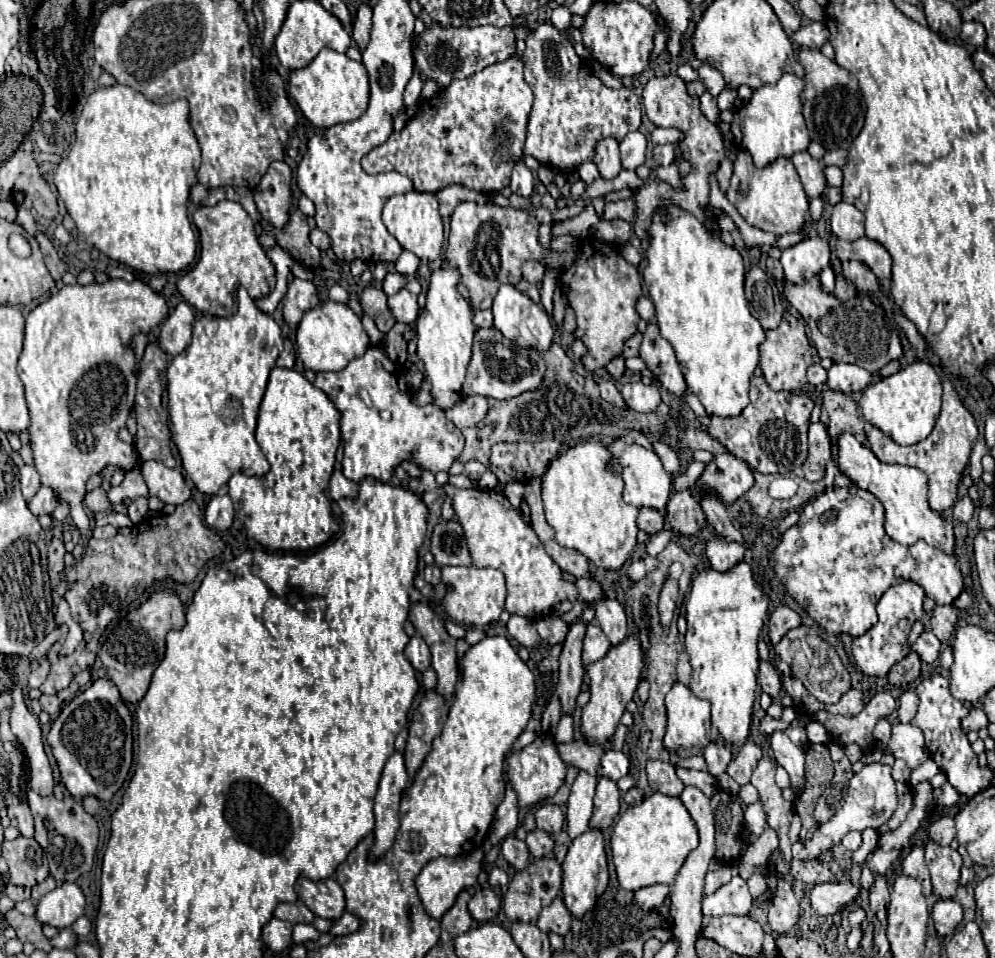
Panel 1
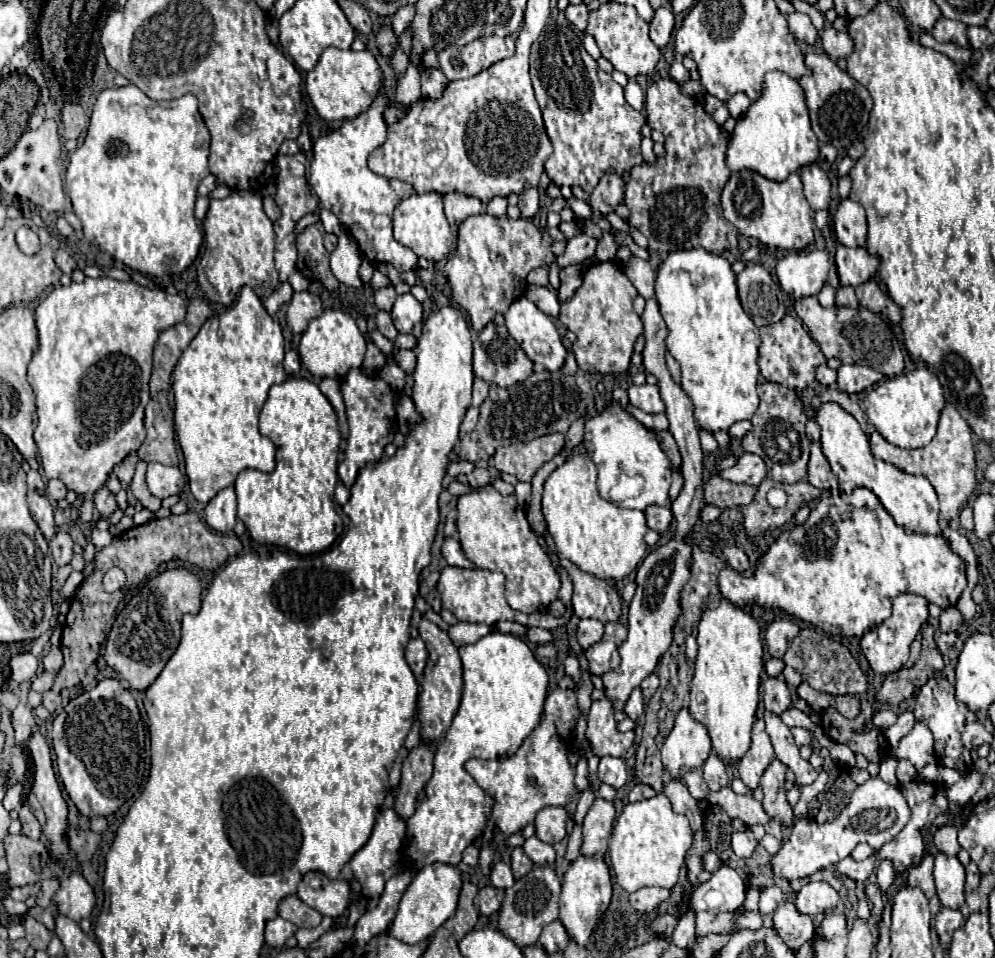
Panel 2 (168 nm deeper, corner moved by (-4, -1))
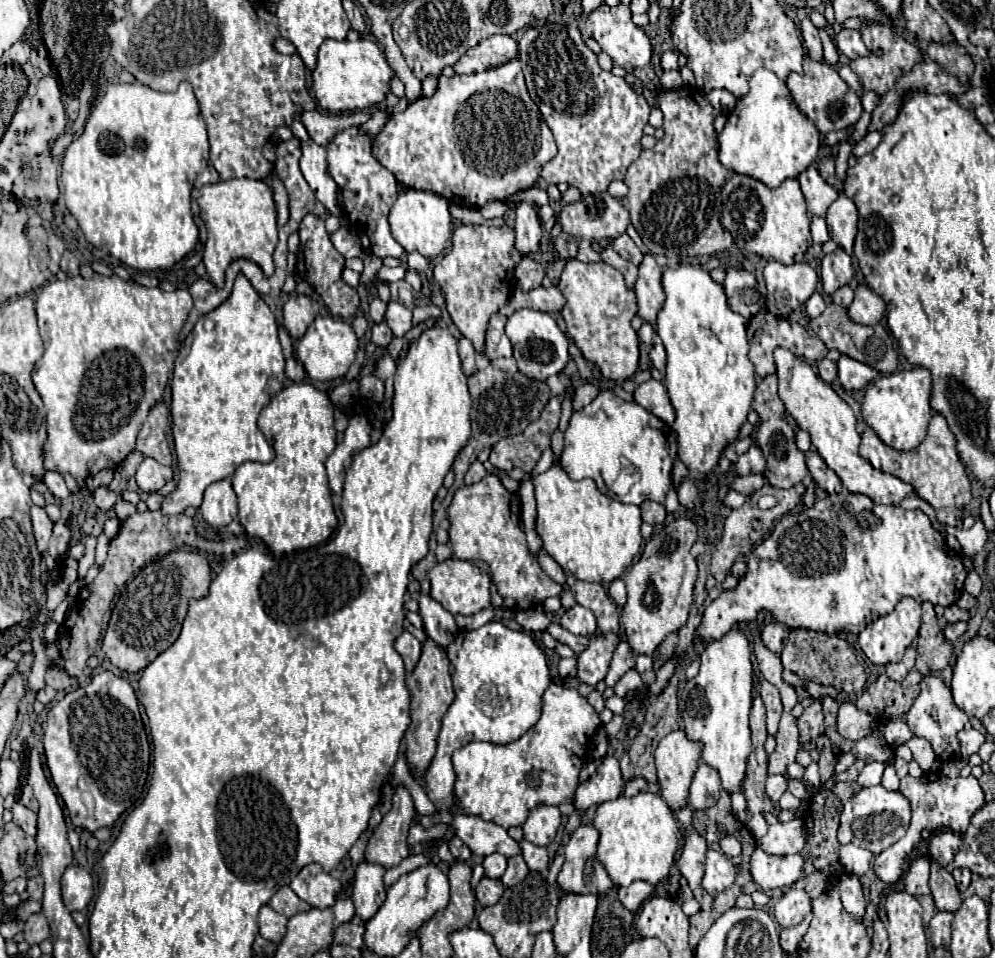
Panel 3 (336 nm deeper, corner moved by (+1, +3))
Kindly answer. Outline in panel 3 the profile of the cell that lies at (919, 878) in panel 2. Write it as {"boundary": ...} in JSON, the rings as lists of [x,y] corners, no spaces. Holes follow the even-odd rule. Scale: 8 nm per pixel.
{"boundary":[[[917,858],[913,860],[909,872],[905,874],[905,892],[913,896],[929,894],[929,860],[927,858]]]}

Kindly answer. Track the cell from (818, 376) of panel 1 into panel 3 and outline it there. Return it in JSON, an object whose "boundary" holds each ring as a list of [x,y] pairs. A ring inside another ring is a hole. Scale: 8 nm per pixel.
{"boundary":[[[823,358],[823,360],[817,364],[817,372],[819,372],[819,376],[829,384],[829,382],[833,382],[835,376],[837,376],[837,364],[831,362],[831,360],[827,360],[827,358]]]}

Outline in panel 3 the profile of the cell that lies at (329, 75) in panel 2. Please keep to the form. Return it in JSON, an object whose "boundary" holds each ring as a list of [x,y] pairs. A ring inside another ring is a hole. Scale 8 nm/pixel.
{"boundary":[[[359,38],[357,42],[325,40],[317,54],[317,66],[311,72],[315,100],[327,112],[367,110],[383,102],[389,92],[391,78],[393,72],[387,64],[387,58],[381,54],[379,46],[373,40],[365,38]]]}

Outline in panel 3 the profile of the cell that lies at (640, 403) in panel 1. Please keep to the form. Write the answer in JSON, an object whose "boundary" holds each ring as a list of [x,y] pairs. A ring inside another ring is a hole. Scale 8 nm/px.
{"boundary":[[[651,378],[649,382],[639,384],[633,396],[635,396],[635,402],[643,406],[647,412],[655,414],[659,420],[663,420],[669,426],[673,424],[675,410],[671,406],[671,400],[667,396],[667,388],[663,386],[663,382],[657,382]]]}

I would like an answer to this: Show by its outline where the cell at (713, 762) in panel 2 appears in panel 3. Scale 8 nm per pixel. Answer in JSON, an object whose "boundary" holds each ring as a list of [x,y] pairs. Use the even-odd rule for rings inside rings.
{"boundary":[[[701,762],[693,776],[693,782],[691,782],[689,804],[695,810],[709,808],[711,804],[717,802],[721,790],[723,790],[723,786],[719,780],[719,772],[715,772],[715,768],[711,768],[707,762]]]}

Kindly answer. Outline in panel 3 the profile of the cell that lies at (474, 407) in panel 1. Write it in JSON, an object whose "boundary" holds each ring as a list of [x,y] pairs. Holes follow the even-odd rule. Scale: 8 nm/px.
{"boundary":[[[459,338],[459,356],[461,356],[461,364],[463,364],[463,372],[467,376],[473,376],[477,372],[475,368],[475,348],[467,338]]]}

